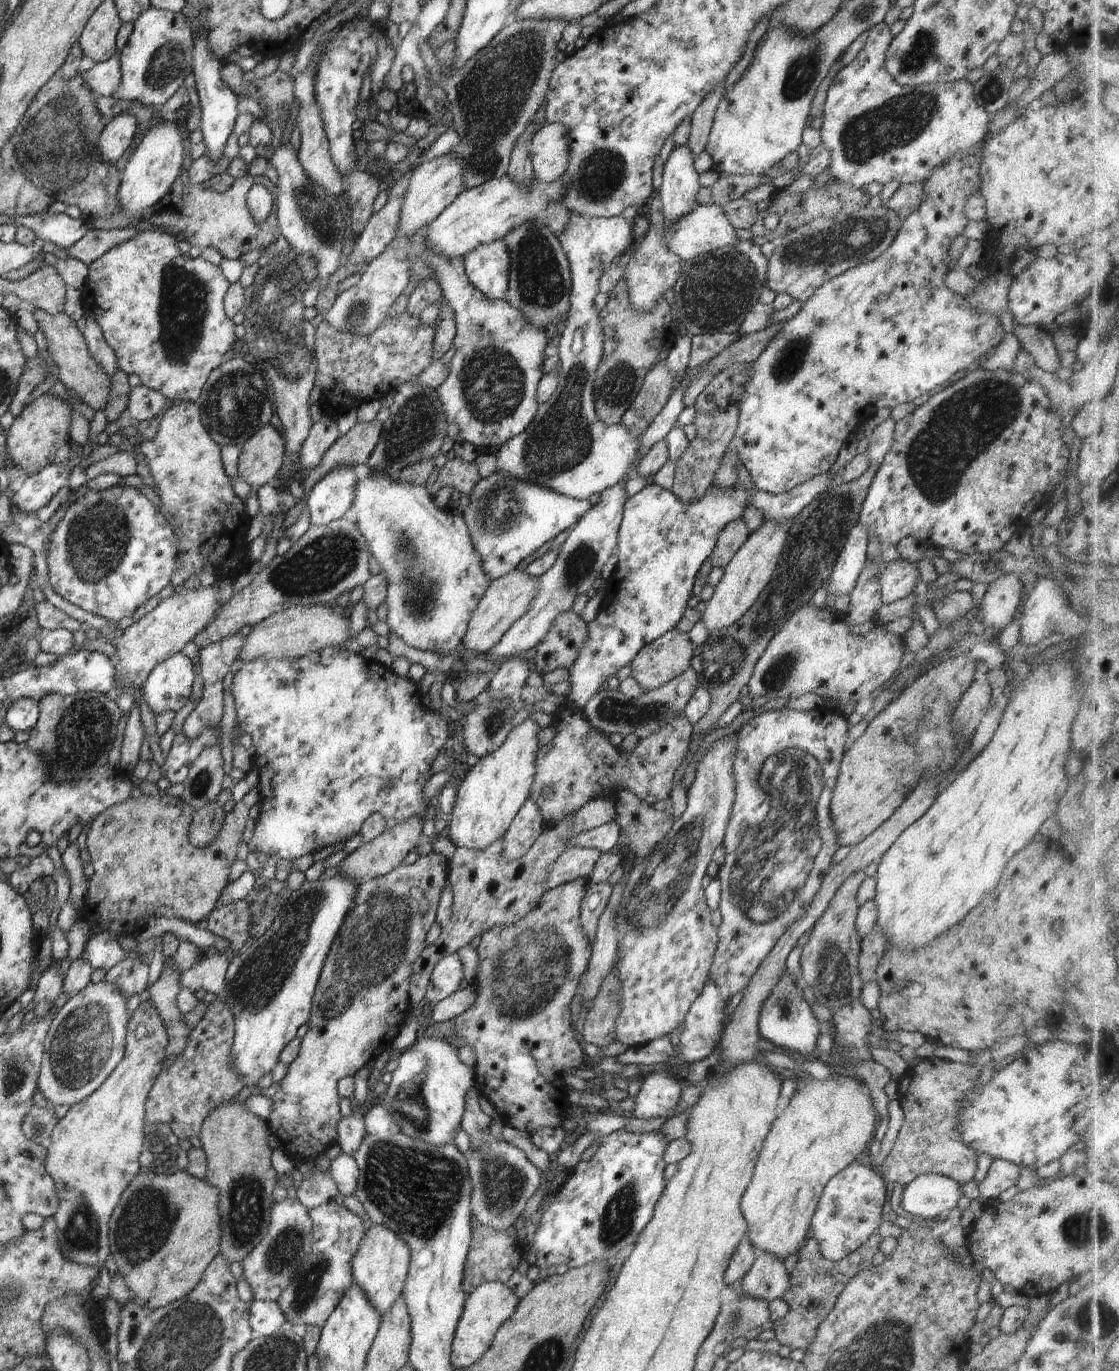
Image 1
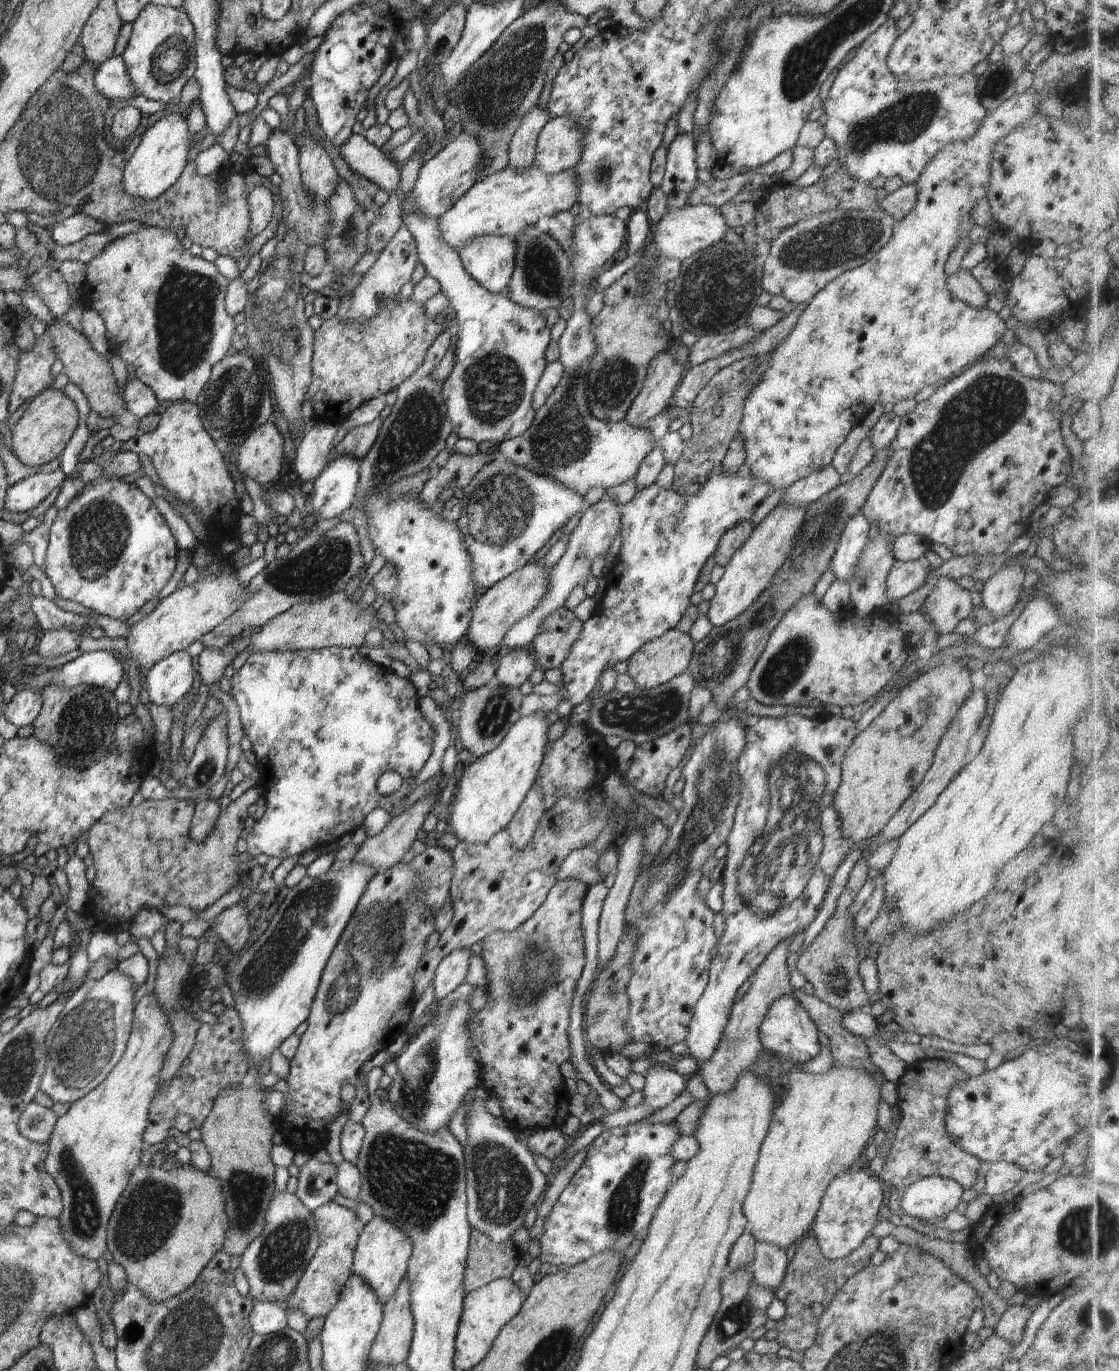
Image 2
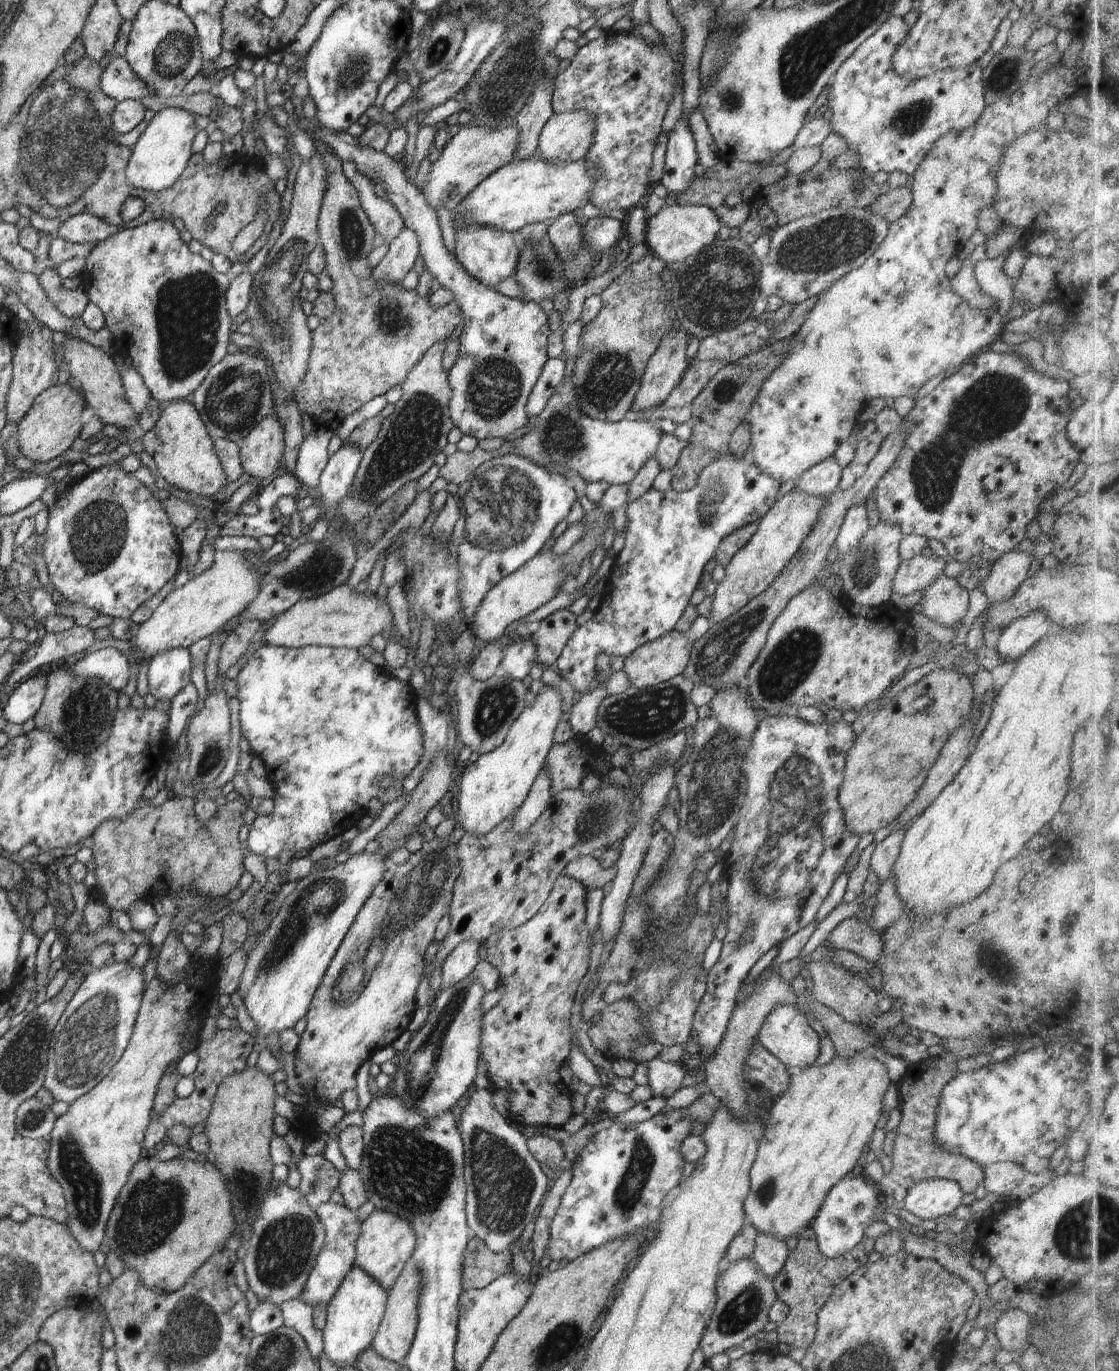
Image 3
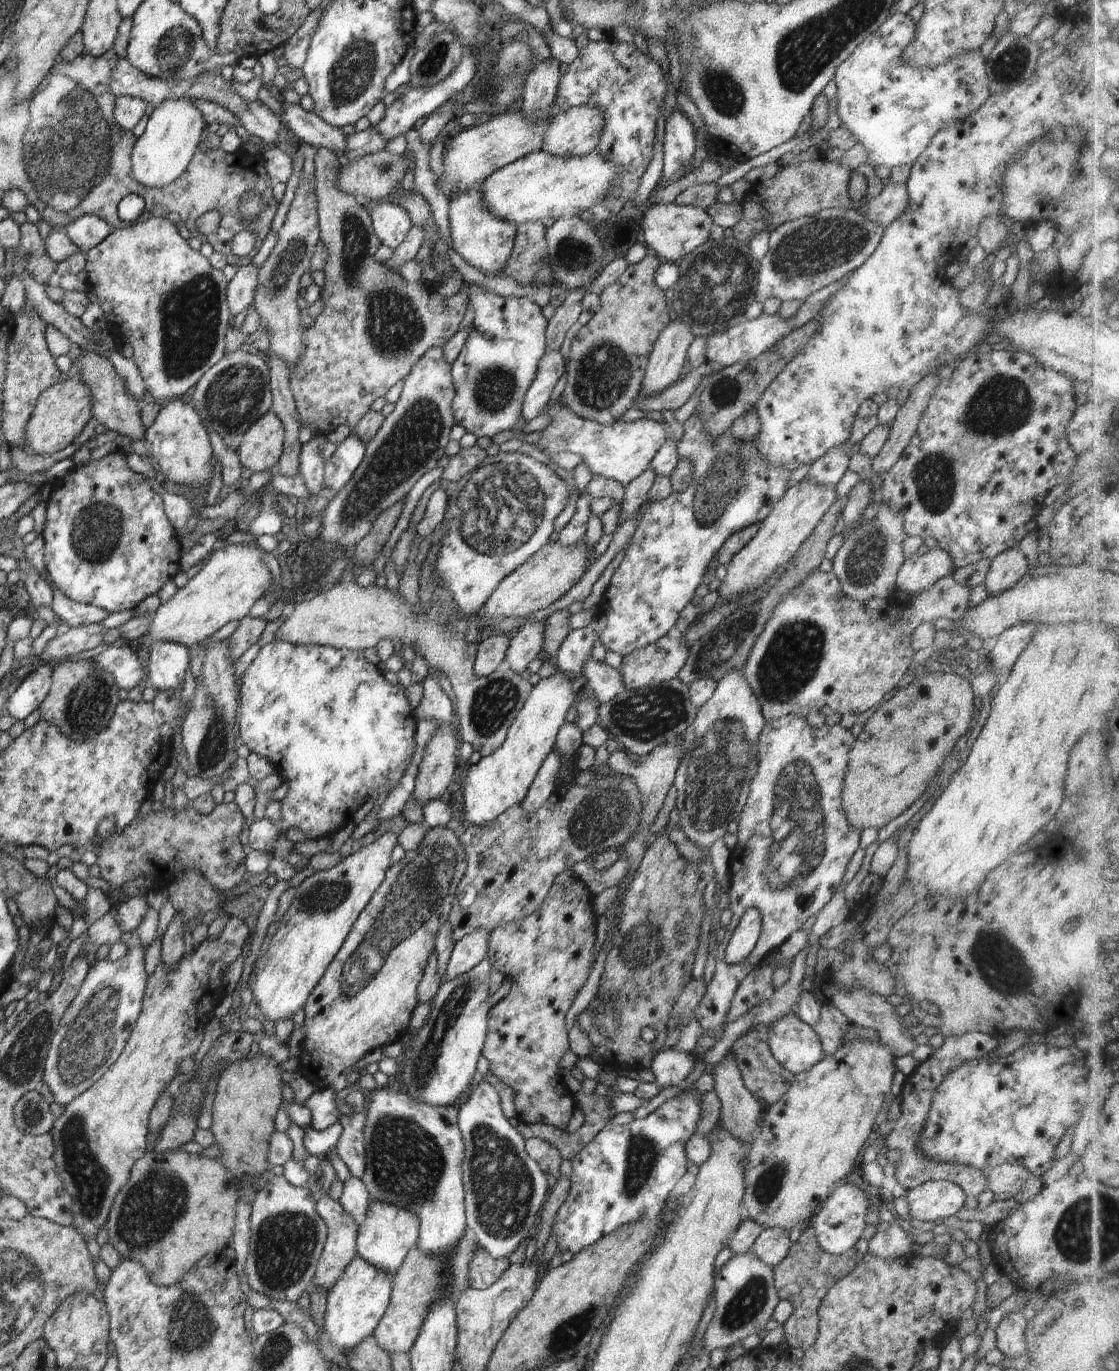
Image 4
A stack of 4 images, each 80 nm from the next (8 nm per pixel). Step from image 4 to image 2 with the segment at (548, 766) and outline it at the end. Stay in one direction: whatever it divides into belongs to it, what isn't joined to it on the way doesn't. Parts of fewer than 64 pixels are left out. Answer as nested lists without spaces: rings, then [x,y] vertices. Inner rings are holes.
[[[534,784],[506,828],[515,849],[523,849],[530,842],[545,809],[543,792]]]

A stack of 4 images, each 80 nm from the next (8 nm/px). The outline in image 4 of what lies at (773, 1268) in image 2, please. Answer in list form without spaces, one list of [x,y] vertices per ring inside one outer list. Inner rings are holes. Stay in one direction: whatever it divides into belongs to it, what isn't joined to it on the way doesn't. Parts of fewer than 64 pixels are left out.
[[[775,1226],[764,1227],[758,1238],[754,1241],[752,1250],[768,1266],[774,1268],[784,1257],[787,1256],[791,1247],[789,1232]]]

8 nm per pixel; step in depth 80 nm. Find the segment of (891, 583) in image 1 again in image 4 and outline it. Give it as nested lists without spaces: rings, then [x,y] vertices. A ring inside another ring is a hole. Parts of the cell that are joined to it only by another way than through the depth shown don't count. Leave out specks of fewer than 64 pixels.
[[[939,546],[930,548],[925,554],[914,553],[906,558],[897,572],[897,590],[919,595],[954,571],[951,556]]]

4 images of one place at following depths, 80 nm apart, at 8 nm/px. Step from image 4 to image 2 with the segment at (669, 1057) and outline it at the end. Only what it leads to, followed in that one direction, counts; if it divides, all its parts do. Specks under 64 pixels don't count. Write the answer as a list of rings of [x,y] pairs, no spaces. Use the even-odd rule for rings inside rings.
[[[656,1066],[648,1069],[645,1081],[639,1086],[645,1096],[645,1103],[655,1111],[670,1104],[687,1086],[687,1077],[670,1068]]]

